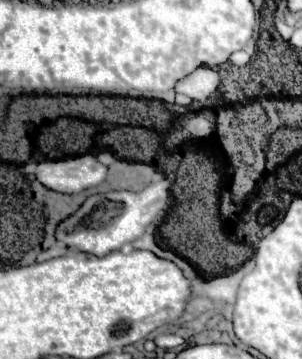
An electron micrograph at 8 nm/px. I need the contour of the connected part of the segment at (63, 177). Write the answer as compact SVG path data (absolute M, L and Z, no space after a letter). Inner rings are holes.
M76 155L64 159L44 159L36 163L36 181L56 193L82 193L94 185L100 185L106 177L106 167L100 165L94 155Z

